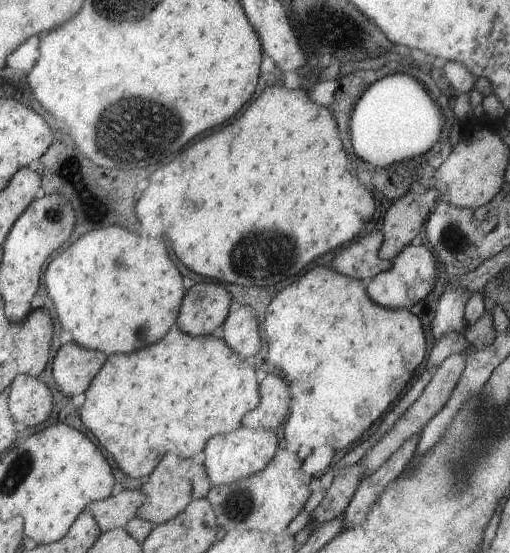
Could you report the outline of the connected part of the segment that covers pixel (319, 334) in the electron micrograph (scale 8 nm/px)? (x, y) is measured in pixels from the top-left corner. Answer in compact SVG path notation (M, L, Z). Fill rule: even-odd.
M409 243L397 253L388 271L370 278L365 290L360 279L315 265L268 302L260 320L265 334L266 358L283 372L283 382L287 382L291 394L288 417L283 422L283 436L289 448L330 446L333 451L347 448L397 400L425 356L423 327L408 308L433 290L437 281L435 262L425 247Z

